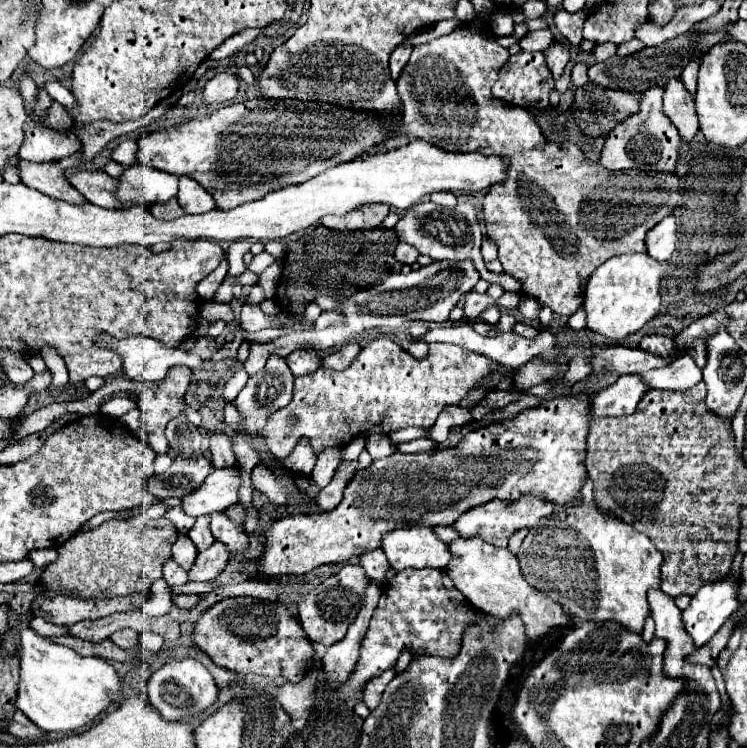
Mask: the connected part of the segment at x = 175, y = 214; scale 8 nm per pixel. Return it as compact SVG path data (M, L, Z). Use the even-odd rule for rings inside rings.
M170 199L168 203L154 203L150 205L152 215L156 215L156 219L178 219L180 215L184 215L184 209L178 205L178 199Z

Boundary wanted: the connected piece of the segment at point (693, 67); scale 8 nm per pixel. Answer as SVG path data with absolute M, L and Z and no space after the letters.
M698 61L688 63L688 67L682 71L680 81L684 83L686 91L688 91L688 93L690 93L690 97L694 99L694 95L696 95L696 81L698 81Z

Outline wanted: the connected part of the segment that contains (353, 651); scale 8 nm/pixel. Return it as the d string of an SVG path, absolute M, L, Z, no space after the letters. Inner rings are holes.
M370 581L370 585L366 587L364 605L362 605L356 621L348 627L346 637L340 643L334 643L332 647L326 649L326 655L322 659L324 673L326 673L326 681L324 681L326 689L340 687L346 681L346 677L352 673L352 667L356 665L356 659L358 659L360 639L364 637L364 631L368 629L368 621L378 605L380 595L382 595L382 587L378 587L376 583Z

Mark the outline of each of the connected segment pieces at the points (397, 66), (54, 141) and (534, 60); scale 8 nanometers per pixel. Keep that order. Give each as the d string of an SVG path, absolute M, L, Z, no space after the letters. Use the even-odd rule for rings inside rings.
M408 41L402 43L400 47L396 47L396 51L392 51L392 55L390 55L390 71L392 71L394 81L400 79L400 73L404 69L404 65L408 63L410 53L412 53L412 45Z
M28 123L28 135L24 139L24 147L18 157L28 161L60 161L64 157L80 151L80 141L74 133L68 137L60 131L52 131L48 127L36 127L36 123Z
M520 51L516 55L510 55L508 63L500 69L498 73L498 81L492 87L492 95L496 99L502 99L506 103L518 105L518 107L526 107L526 109L538 109L544 111L550 107L550 91L554 89L554 77L546 65L546 57L540 53L528 53L528 51Z

